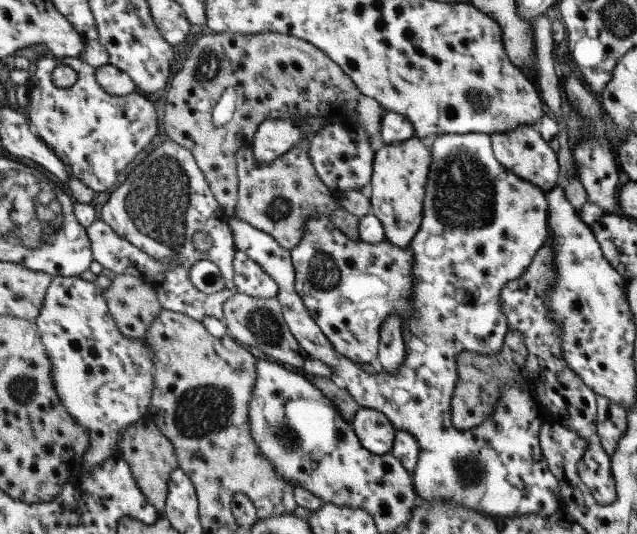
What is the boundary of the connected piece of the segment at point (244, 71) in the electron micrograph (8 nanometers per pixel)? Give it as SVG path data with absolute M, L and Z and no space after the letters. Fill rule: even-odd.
M276 32L259 34L207 33L198 39L184 61L183 67L170 81L166 95L163 125L169 139L192 150L200 169L216 194L217 201L233 216L240 199L240 178L237 174L237 156L241 147L254 142L257 130L265 120L301 119L302 117L358 117L371 134L371 143L375 149L381 149L387 143L382 136L382 103L361 93L353 78L320 47L299 37ZM233 87L237 93L232 118L223 126L213 125L213 109L223 97L223 93Z

